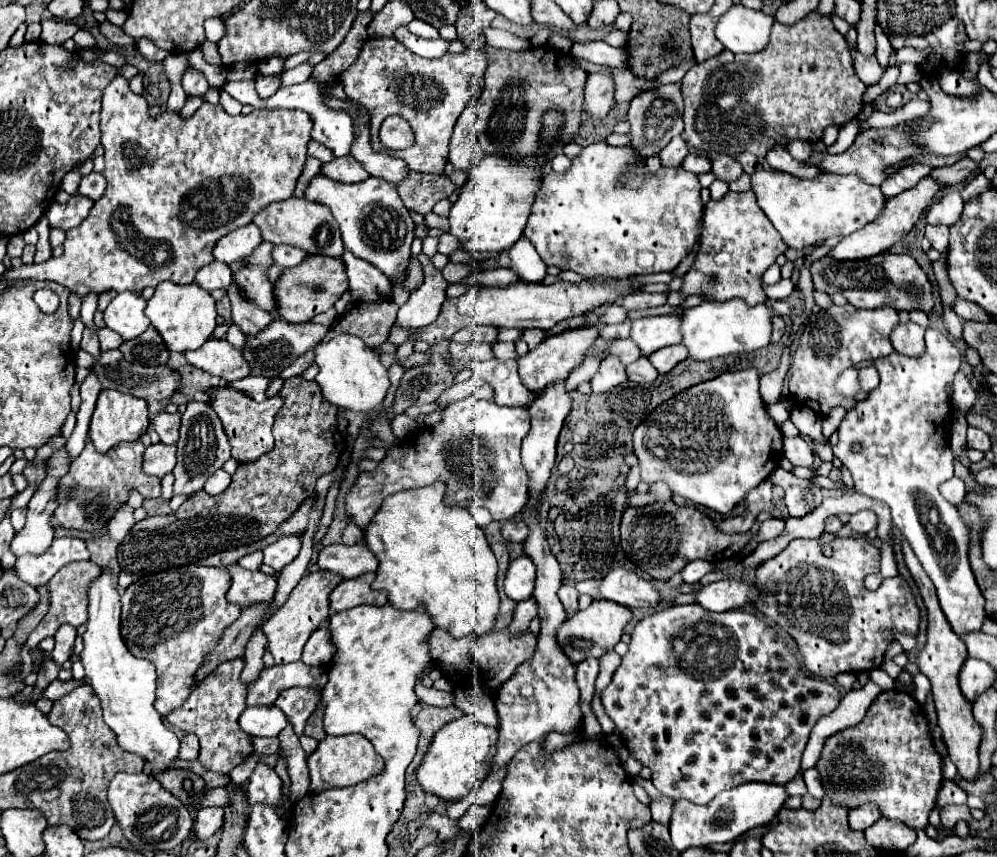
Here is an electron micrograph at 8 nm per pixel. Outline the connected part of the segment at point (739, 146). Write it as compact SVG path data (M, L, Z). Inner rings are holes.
M819 12L807 14L793 26L775 22L771 30L771 42L765 50L755 54L733 54L723 50L719 56L695 64L683 78L683 100L685 100L685 130L683 138L703 152L739 156L751 152L757 158L777 146L791 140L819 142L823 130L831 124L847 124L857 118L863 108L863 94L867 86L853 74L853 58L845 38L835 30L829 16Z

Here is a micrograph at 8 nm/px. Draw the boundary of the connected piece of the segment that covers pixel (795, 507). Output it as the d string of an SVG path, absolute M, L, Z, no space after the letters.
M777 468L771 474L771 482L779 484L785 490L785 506L791 516L805 516L821 504L821 488L811 480L797 478L783 468Z

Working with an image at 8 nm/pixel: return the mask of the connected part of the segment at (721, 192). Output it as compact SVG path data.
M715 179L709 187L710 196L713 200L720 200L729 191L729 185L726 182Z

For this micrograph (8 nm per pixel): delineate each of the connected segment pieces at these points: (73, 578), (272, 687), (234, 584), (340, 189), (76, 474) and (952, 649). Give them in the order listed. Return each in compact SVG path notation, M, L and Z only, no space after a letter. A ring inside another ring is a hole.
M91 560L87 562L71 562L69 566L63 566L47 584L49 588L49 612L47 616L39 622L39 626L29 634L27 642L23 646L20 655L23 663L23 670L19 675L20 680L24 680L32 671L33 660L29 651L43 640L43 638L49 638L49 636L55 636L55 632L59 630L61 624L71 624L71 626L81 626L87 622L87 590L89 590L89 584L99 578L103 572L103 568Z
M301 660L265 668L259 680L247 688L247 706L273 706L277 696L287 688L293 686L323 688L325 684L327 684L327 668L307 666Z
M233 564L227 568L231 574L231 588L227 592L227 600L231 604L241 606L241 610L261 604L261 602L271 602L277 592L277 580L275 576L267 576L263 572L251 572L241 568L239 564Z
M317 174L305 192L305 198L331 208L333 218L339 222L345 248L357 258L377 266L391 280L401 280L411 260L411 242L415 238L415 224L401 202L397 190L383 178L367 178L357 184L339 184Z
M135 440L135 442L121 442L121 446L113 448L109 454L99 454L93 448L93 444L87 444L81 456L73 460L69 474L61 478L59 508L55 510L53 516L55 524L83 532L99 532L113 518L119 506L127 504L131 490L137 490L143 498L159 498L161 480L155 476L147 476L141 470L141 456L145 448L147 446L141 440Z
M903 542L903 554L905 554L907 568L911 570L911 576L913 576L913 580L917 582L917 586L921 590L921 596L923 596L925 606L927 606L927 616L929 616L927 644L917 656L917 666L931 680L933 702L935 702L937 718L939 718L937 722L943 730L943 740L947 744L949 758L957 766L957 772L961 774L963 780L973 780L979 774L981 726L977 726L977 722L973 718L973 712L971 712L971 704L969 704L969 700L963 698L963 694L959 690L959 682L957 682L959 670L961 670L963 662L967 660L967 646L963 644L961 638L957 638L953 634L953 630L949 630L949 622L945 622L945 616L941 614L941 608L937 606L937 596L933 594L933 584L929 582L929 578L925 578L925 572L921 570L921 564L917 562L913 550L909 550L909 546L905 542Z

